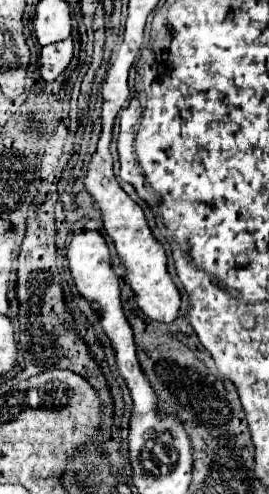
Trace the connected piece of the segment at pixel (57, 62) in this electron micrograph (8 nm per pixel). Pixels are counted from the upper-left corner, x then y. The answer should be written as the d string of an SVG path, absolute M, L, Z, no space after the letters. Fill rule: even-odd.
M65 38L63 42L55 42L51 46L43 46L41 50L41 78L45 82L53 82L71 62L73 58L73 38Z

